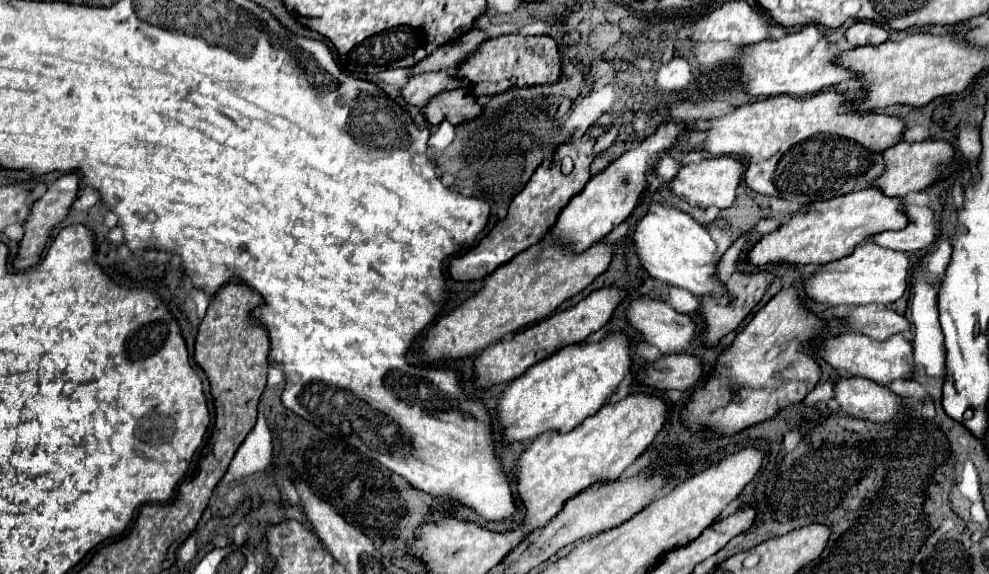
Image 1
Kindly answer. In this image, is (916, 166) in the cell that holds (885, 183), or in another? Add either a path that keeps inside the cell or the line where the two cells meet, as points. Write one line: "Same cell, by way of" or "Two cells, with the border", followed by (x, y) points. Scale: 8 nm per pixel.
Same cell, by way of (902, 179)

